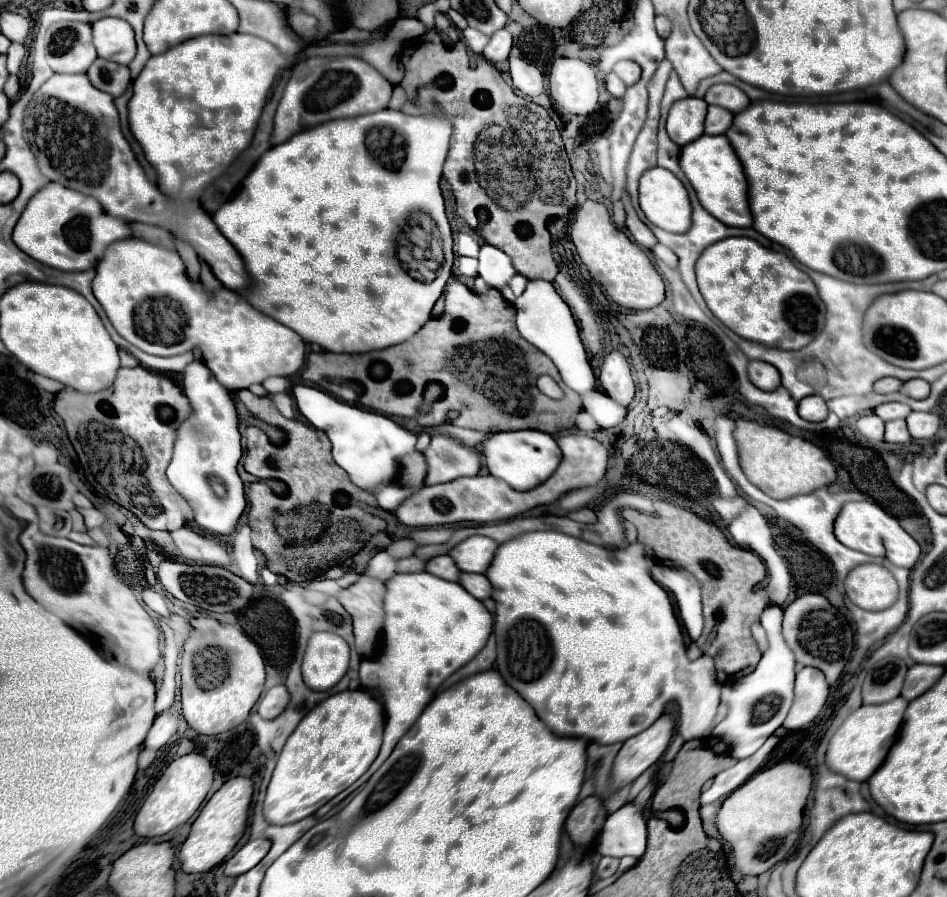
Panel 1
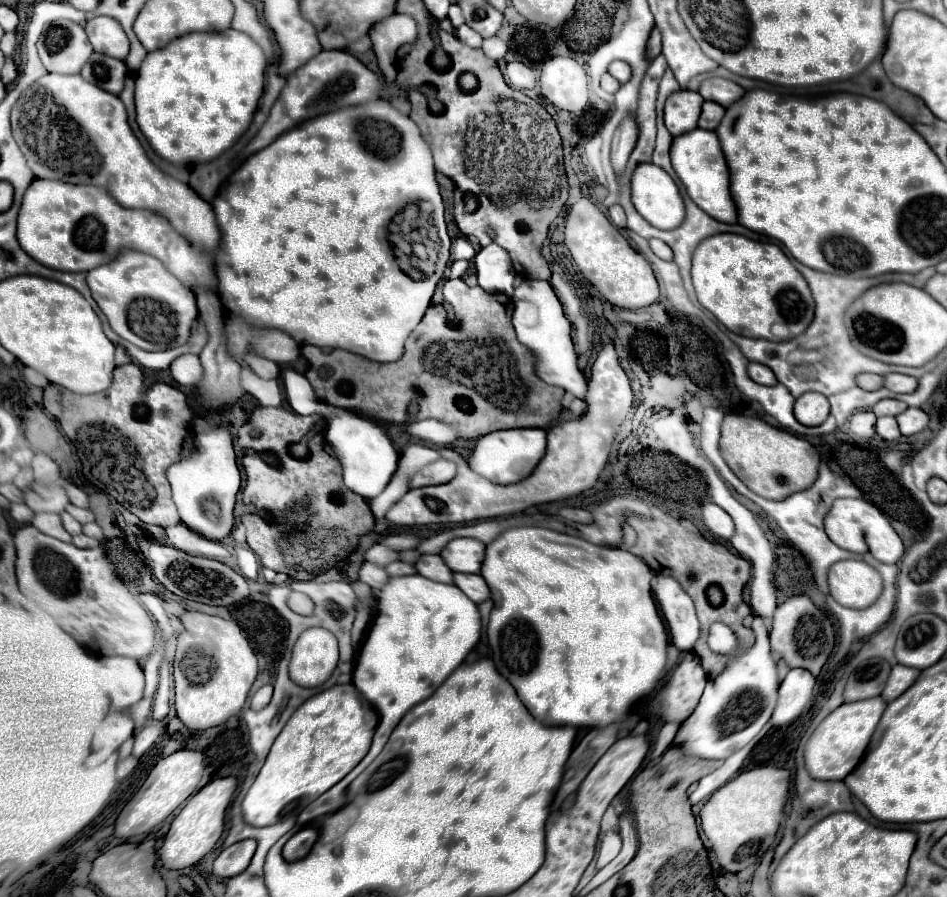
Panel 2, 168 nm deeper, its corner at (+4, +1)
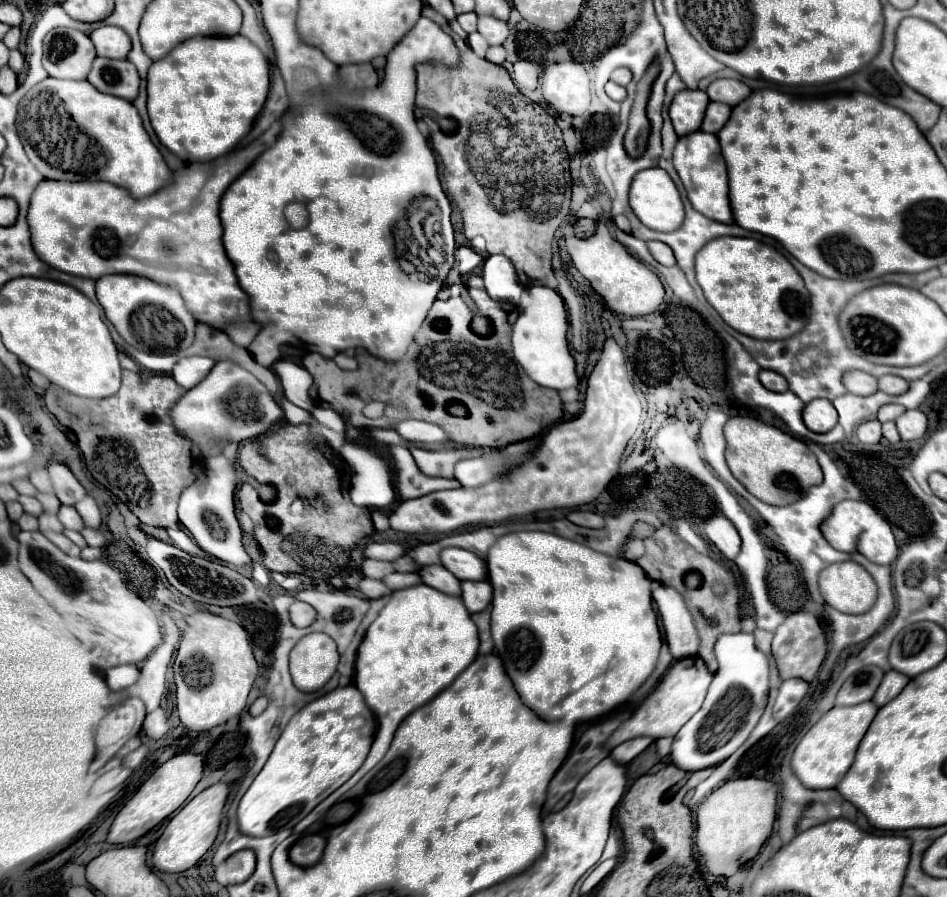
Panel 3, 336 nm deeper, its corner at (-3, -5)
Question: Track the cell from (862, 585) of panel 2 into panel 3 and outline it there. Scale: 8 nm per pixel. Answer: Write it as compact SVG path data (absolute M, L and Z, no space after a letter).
M854 561L826 567L820 573L818 585L826 603L842 613L866 613L878 597L874 579L870 579L870 573Z

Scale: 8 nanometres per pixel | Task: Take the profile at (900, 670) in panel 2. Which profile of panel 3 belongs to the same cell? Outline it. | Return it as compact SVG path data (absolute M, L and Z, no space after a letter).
M888 671L884 675L884 679L882 679L882 683L880 683L880 687L878 687L878 691L876 691L876 695L874 695L872 701L878 707L886 705L890 699L894 699L894 697L900 695L900 691L906 687L908 681L910 681L910 677L898 673L898 671Z

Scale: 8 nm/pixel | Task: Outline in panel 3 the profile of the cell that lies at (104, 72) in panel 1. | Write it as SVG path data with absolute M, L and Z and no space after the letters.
M96 57L92 71L88 75L88 81L102 93L108 95L116 95L128 101L134 101L134 97L138 95L138 87L140 87L140 77L136 67L122 59L104 59L104 57Z

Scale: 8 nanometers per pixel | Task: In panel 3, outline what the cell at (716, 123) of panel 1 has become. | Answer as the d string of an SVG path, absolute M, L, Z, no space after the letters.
M710 103L708 105L708 109L706 109L706 117L704 117L704 123L702 123L702 131L706 131L706 133L718 133L722 127L724 127L724 123L726 123L726 119L730 117L730 107L726 107L724 103Z

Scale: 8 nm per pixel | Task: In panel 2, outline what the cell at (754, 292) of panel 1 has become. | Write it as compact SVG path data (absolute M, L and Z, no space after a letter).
M735 233L711 235L695 249L691 275L699 303L737 335L787 341L813 321L815 303L807 281L773 243L757 243Z

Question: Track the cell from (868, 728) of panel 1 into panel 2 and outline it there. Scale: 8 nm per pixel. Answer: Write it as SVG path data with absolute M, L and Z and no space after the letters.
M871 697L865 701L855 703L843 703L835 711L831 711L813 731L809 737L803 757L805 757L805 769L813 779L821 781L839 781L855 769L855 765L861 761L863 751L867 749L867 741L871 739L871 733L875 731L879 717L883 715L885 701L881 697Z

